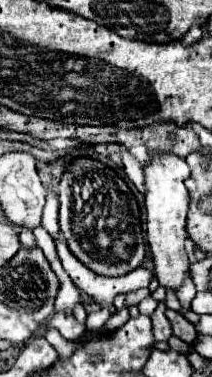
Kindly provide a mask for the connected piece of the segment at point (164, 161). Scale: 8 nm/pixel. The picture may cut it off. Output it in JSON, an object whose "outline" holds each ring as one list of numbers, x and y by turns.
{"outline":[[172,153,152,155,152,161,144,169,144,175,146,175,146,189,148,189,146,191,146,209,148,209,146,233,148,233,148,245,154,261,154,275,162,287,178,291,184,279,190,277,188,253,184,249,184,241,188,237,186,233,188,191,184,187,184,179,190,177,190,167,184,159]]}

